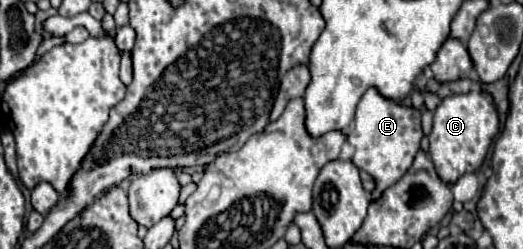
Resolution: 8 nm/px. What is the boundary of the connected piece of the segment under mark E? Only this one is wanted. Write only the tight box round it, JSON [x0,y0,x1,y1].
[348,88,422,200]

